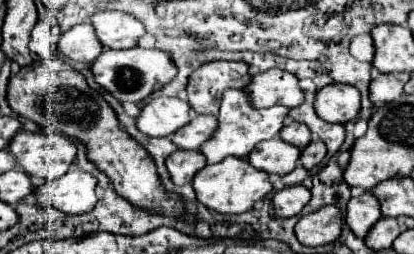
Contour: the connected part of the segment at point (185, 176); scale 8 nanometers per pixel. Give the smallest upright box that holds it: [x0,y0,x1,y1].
[166,149,206,185]

